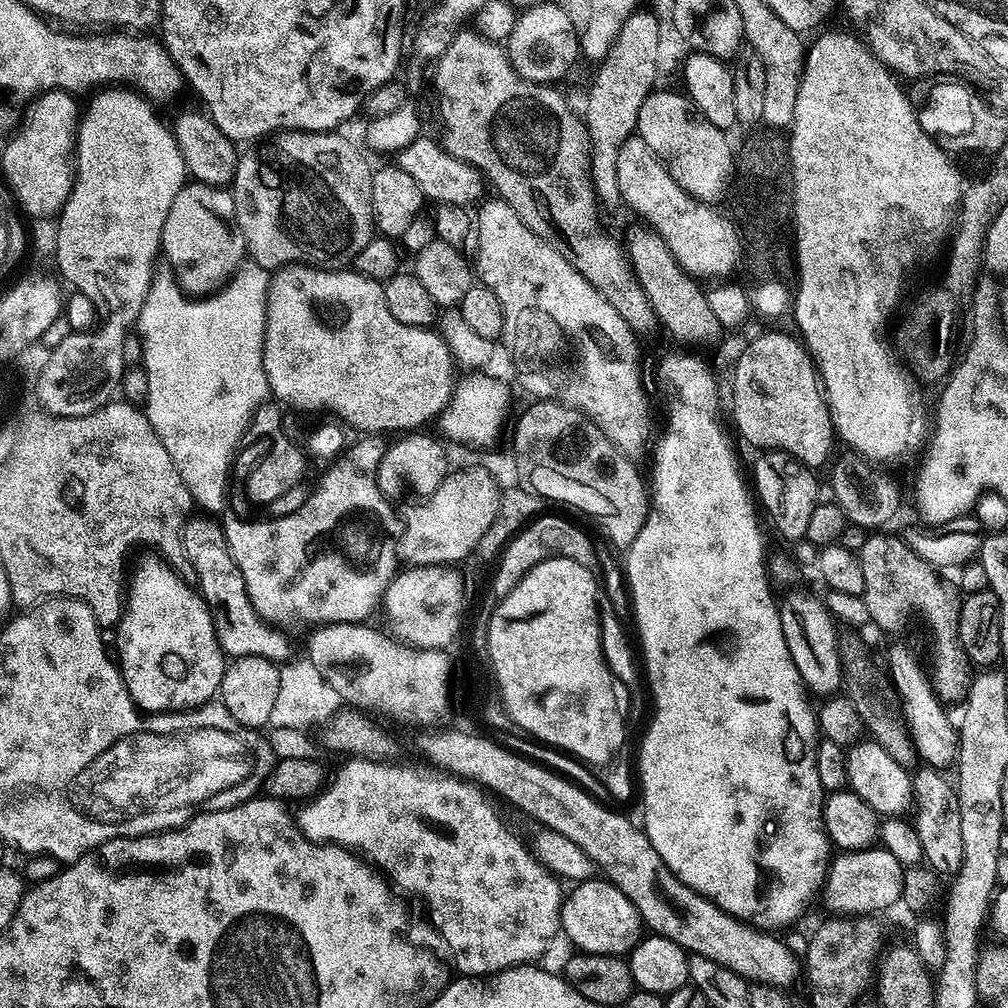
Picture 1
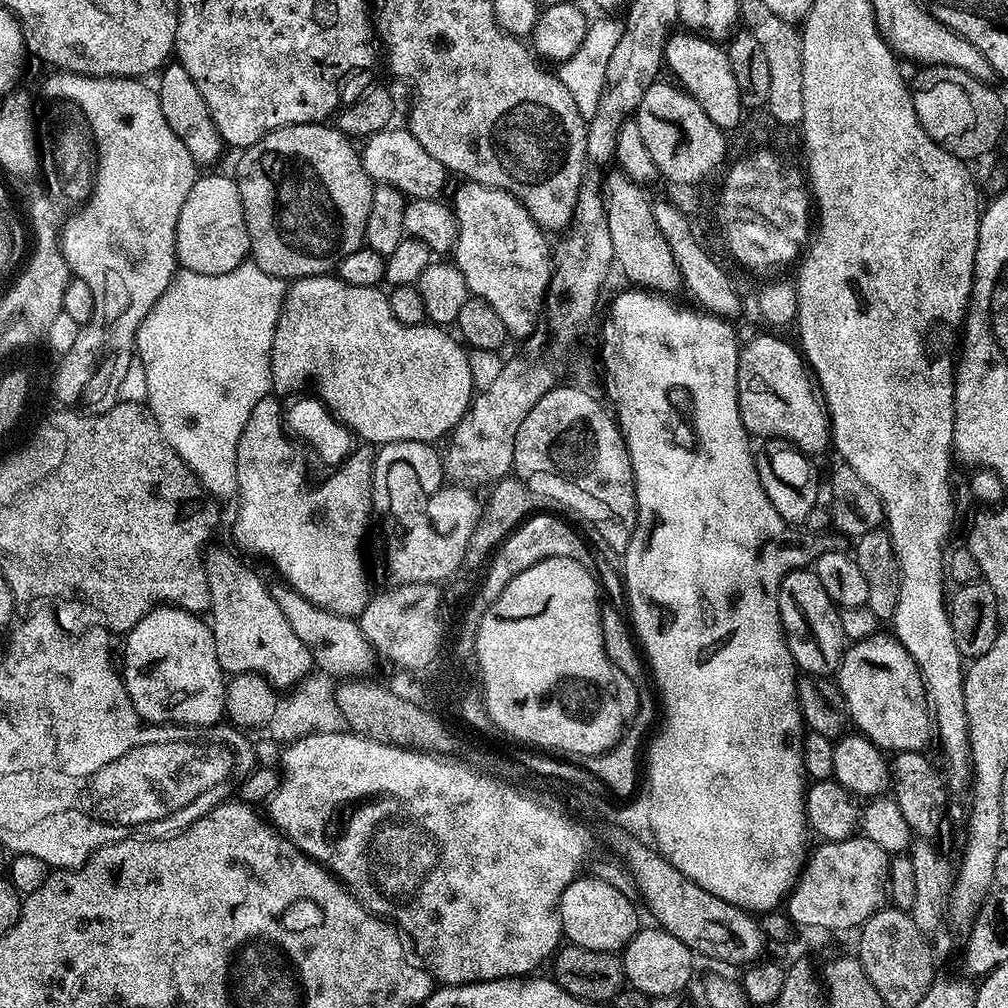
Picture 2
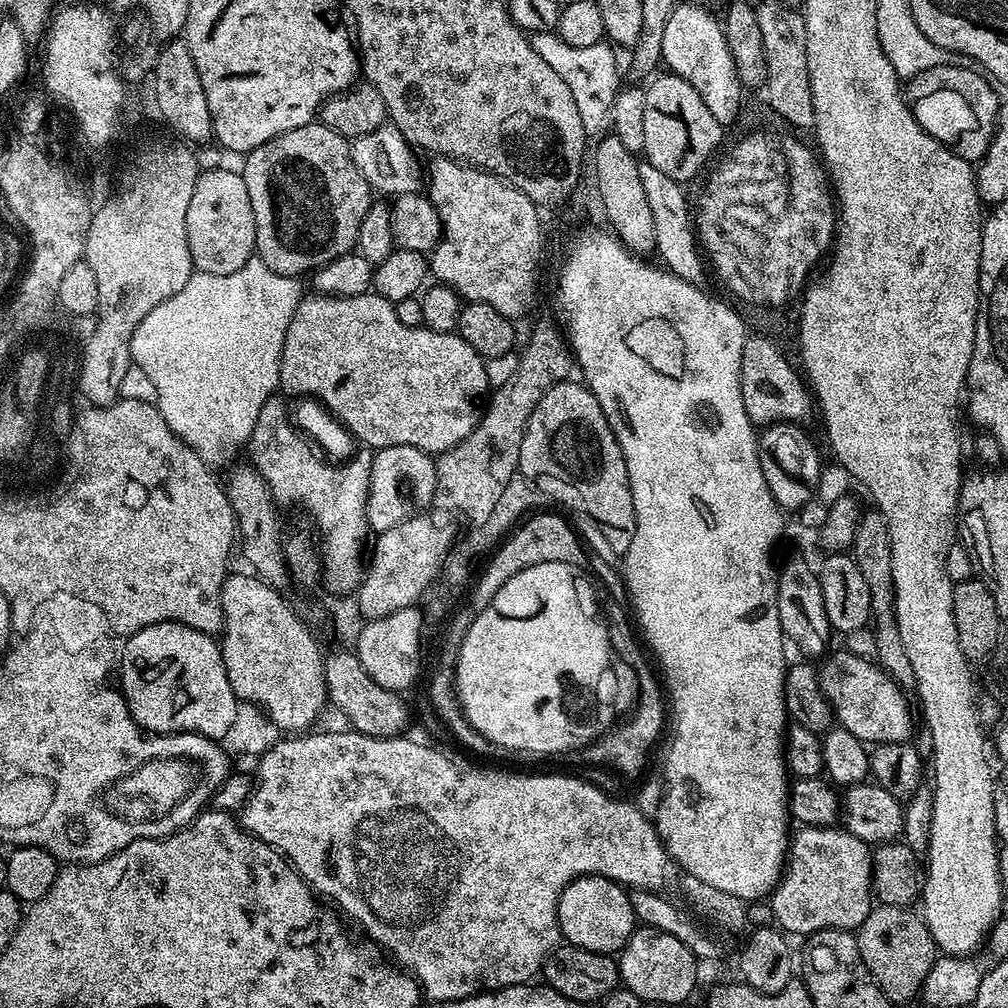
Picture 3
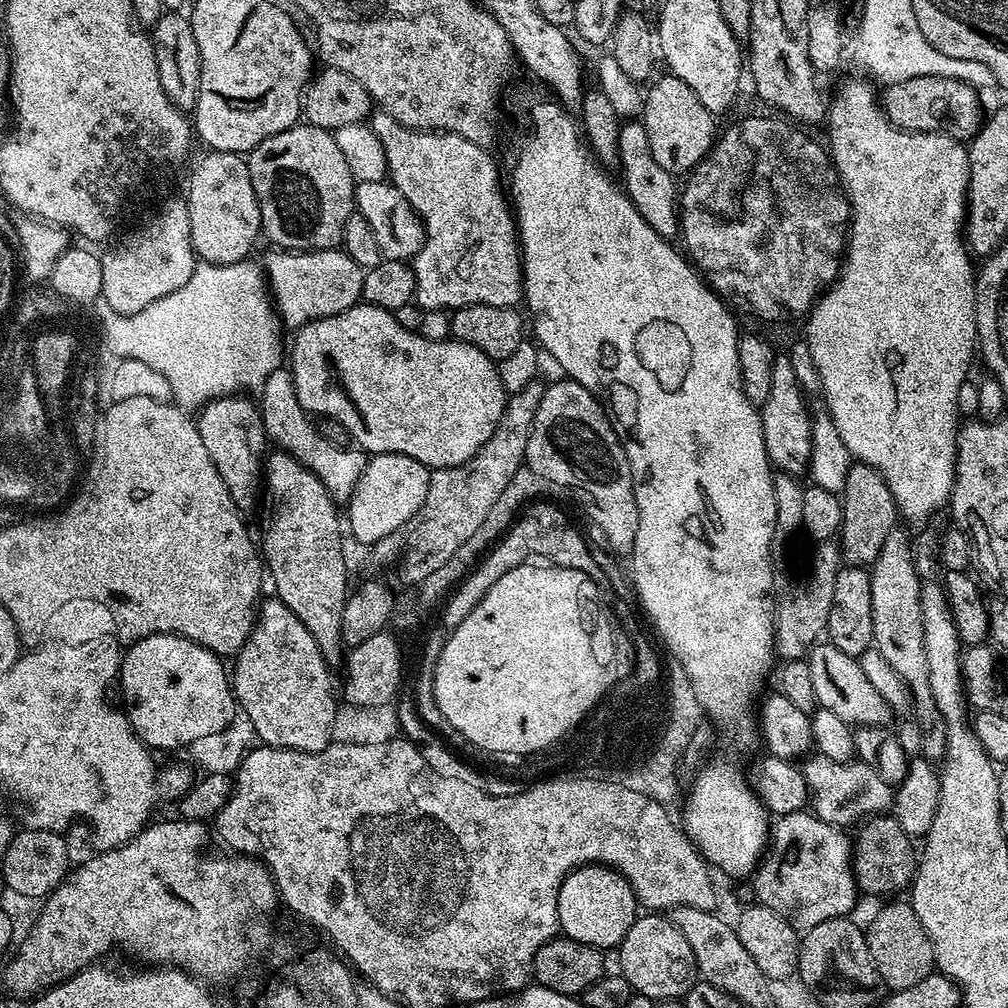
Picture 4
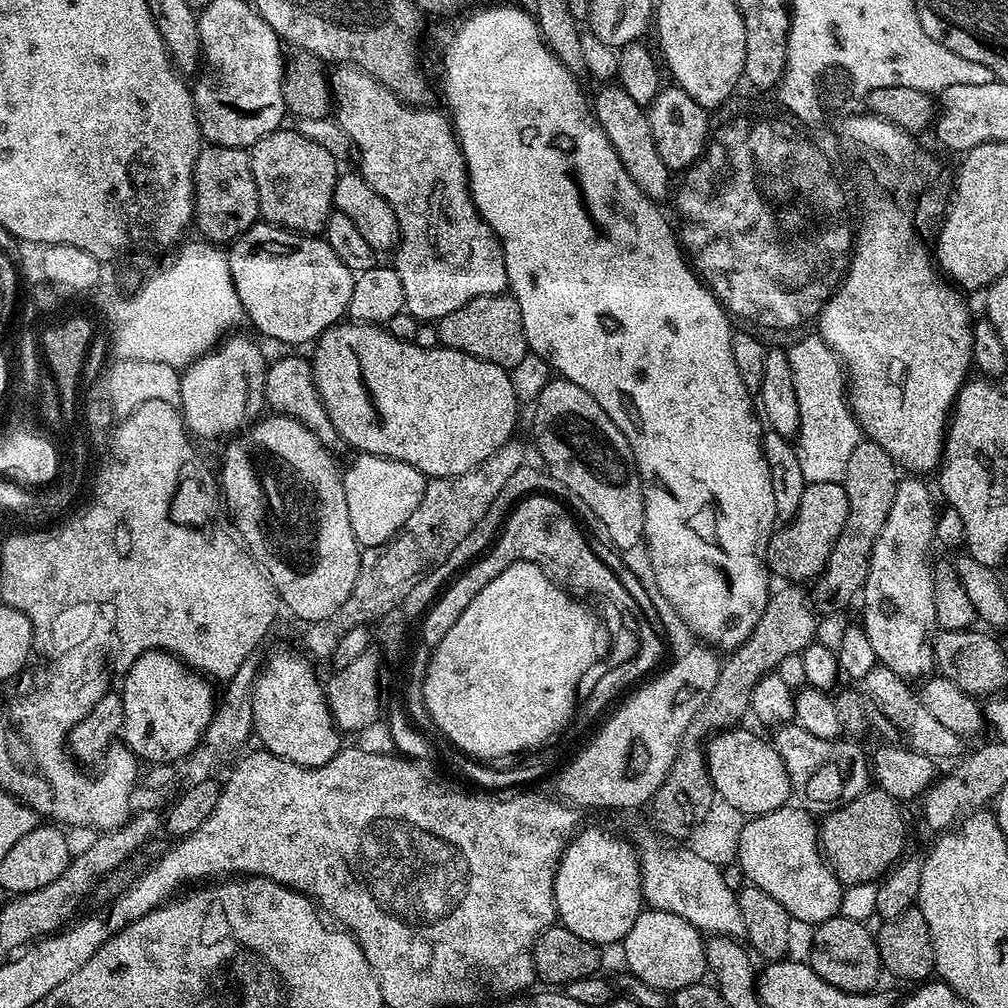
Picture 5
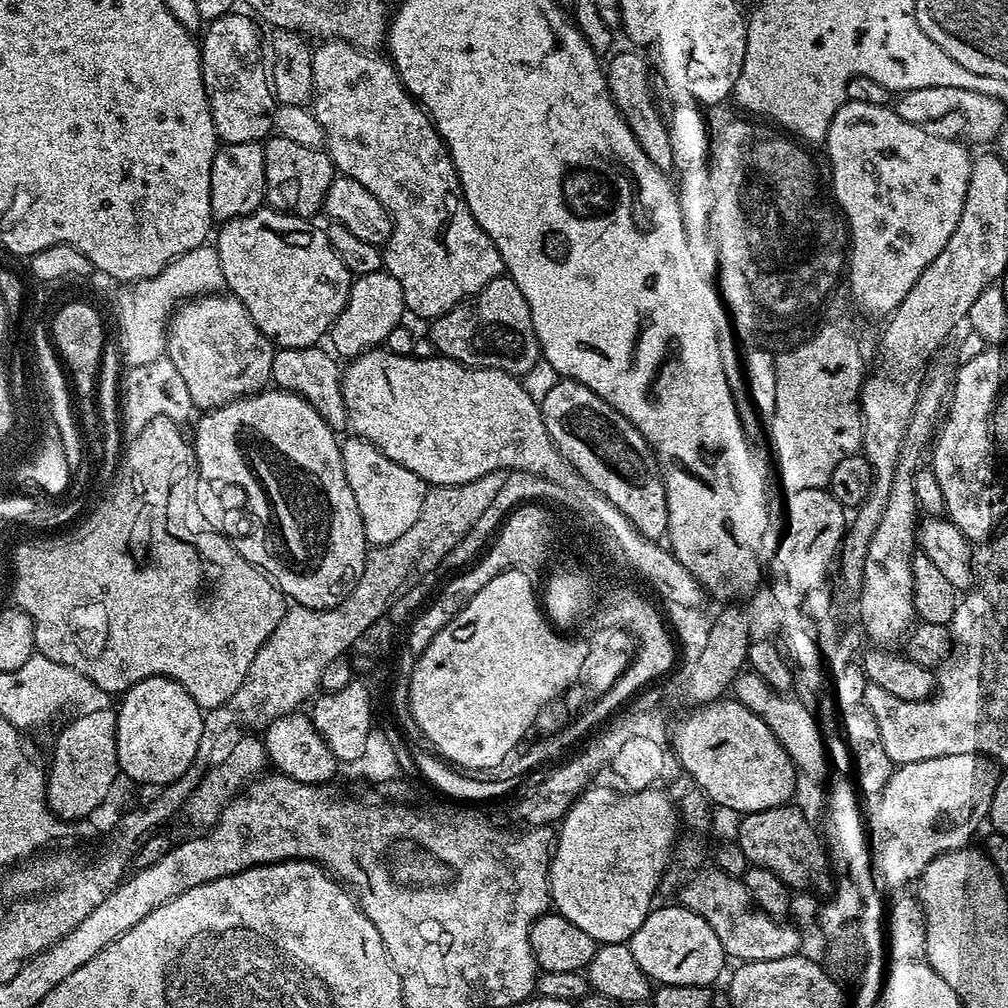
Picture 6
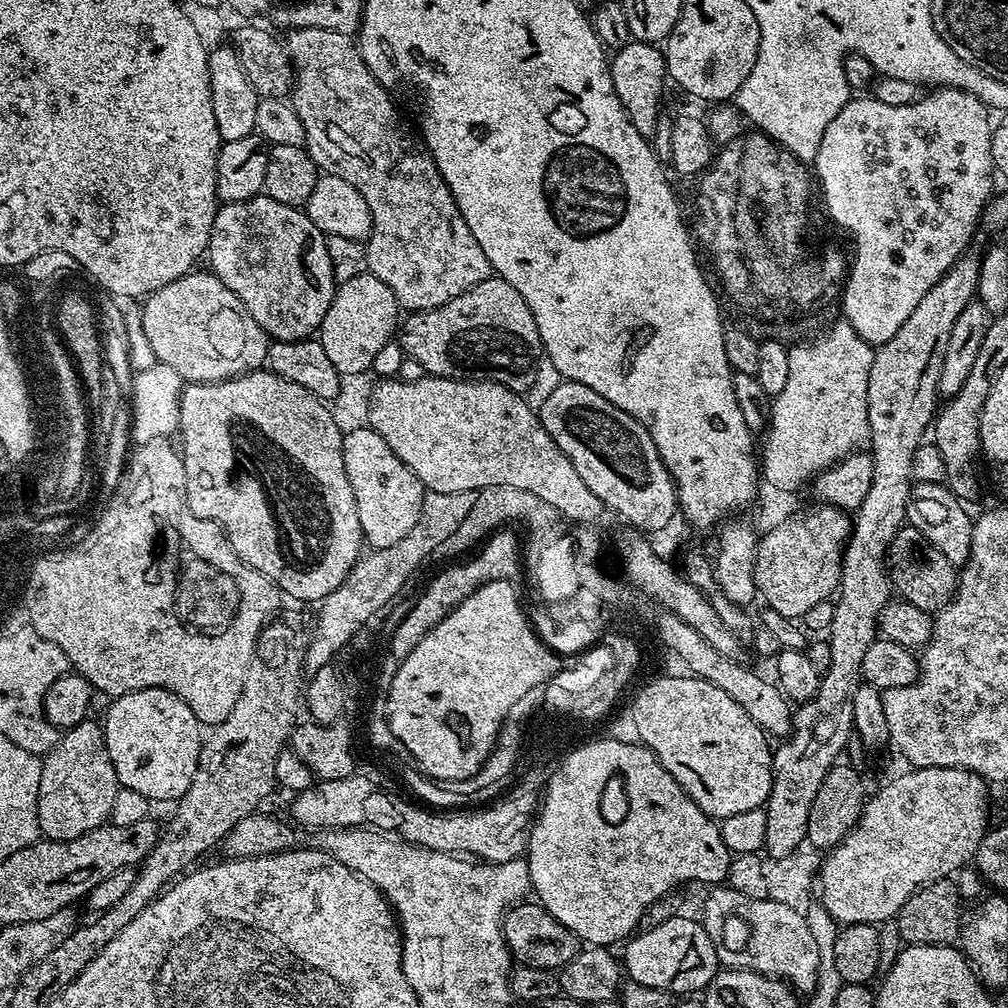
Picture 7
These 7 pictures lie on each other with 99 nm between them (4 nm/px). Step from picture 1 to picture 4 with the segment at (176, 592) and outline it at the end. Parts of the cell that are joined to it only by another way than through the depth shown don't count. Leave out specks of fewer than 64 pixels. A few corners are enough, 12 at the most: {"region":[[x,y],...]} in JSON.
{"region":[[185,636],[127,645],[118,685],[145,748],[184,750],[238,705]]}

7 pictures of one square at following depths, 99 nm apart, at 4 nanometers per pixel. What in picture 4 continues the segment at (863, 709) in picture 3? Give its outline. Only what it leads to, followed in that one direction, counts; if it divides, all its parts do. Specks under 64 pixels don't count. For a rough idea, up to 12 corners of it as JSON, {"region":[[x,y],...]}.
{"region":[[832,643],[806,659],[819,707],[884,726],[892,707],[857,657]]}

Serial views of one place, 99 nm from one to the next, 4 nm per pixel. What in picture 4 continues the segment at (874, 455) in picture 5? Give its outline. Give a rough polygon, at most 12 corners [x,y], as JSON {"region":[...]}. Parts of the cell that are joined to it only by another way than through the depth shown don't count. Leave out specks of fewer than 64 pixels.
{"region":[[853,463],[842,491],[843,563],[871,567],[897,527],[890,486]]}

